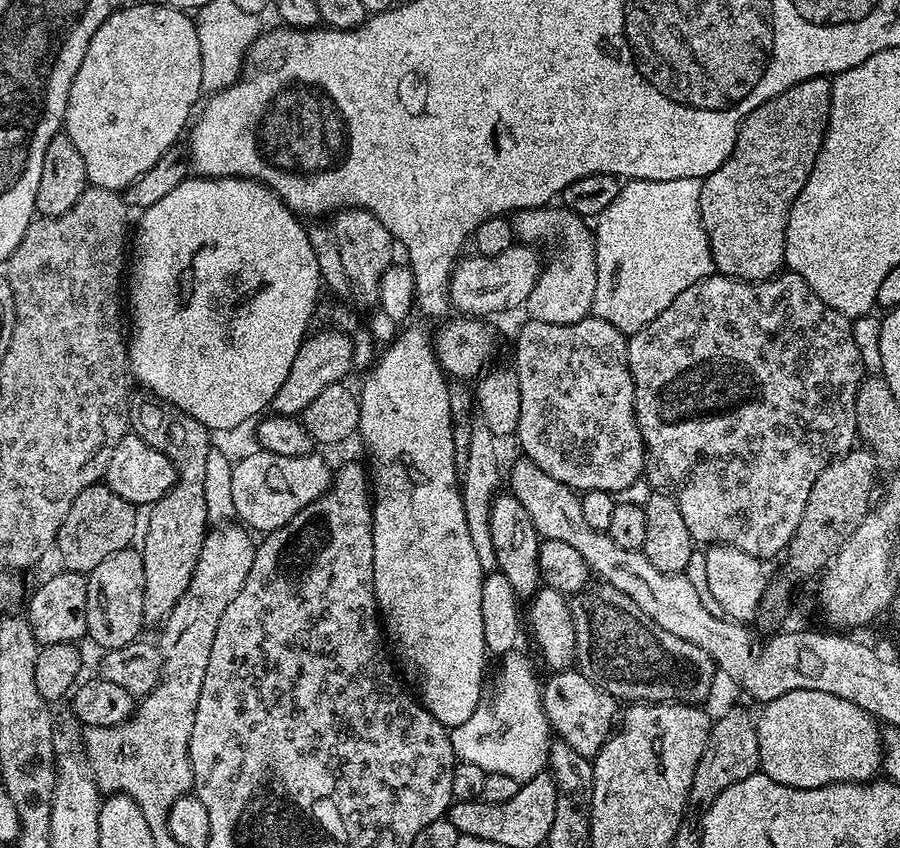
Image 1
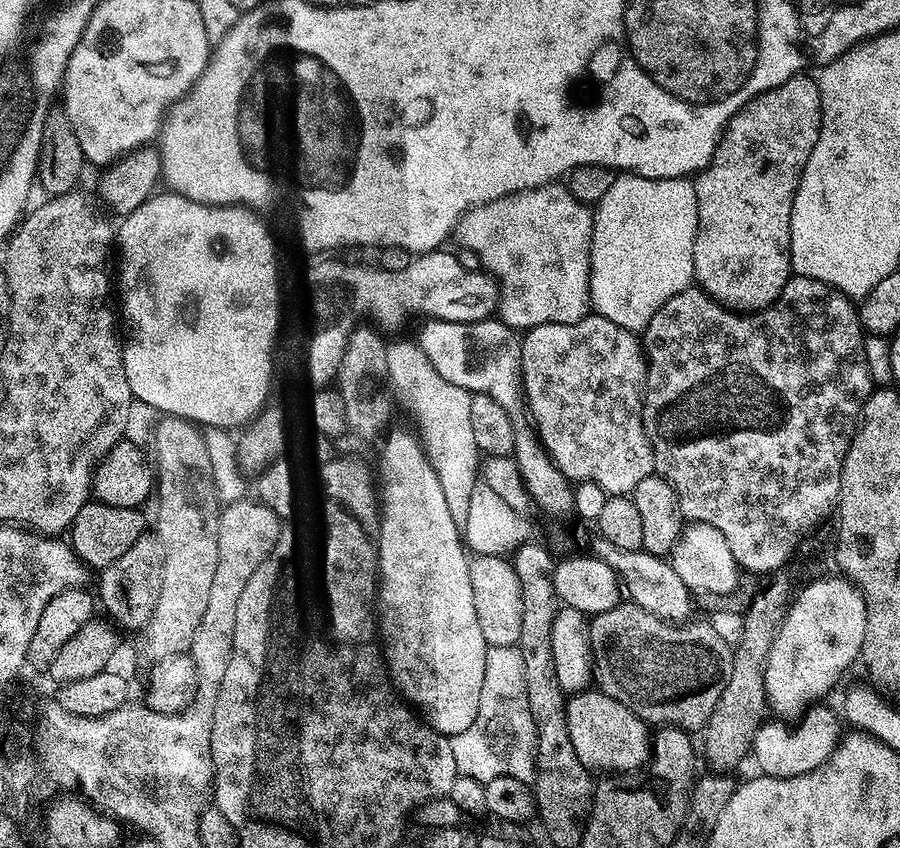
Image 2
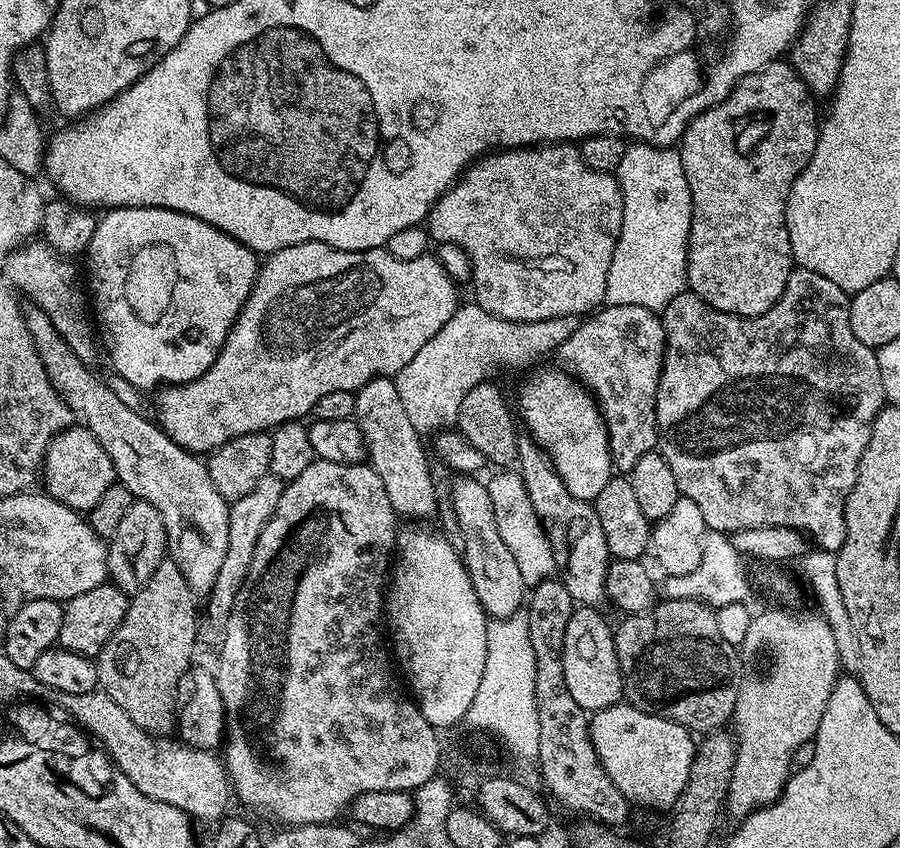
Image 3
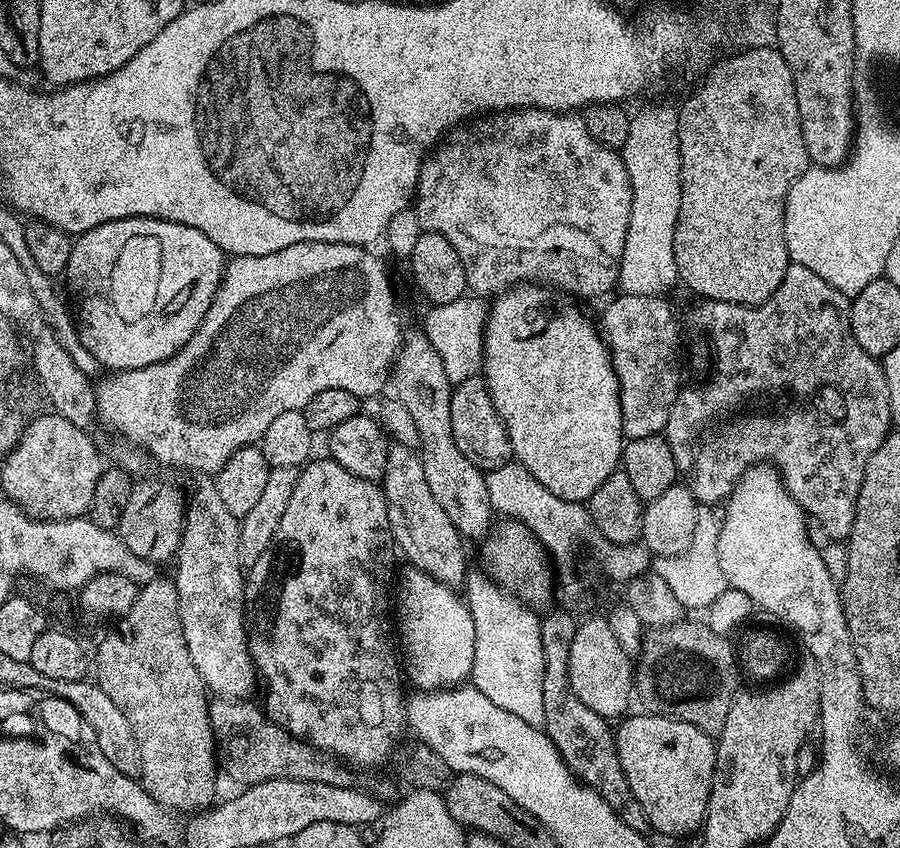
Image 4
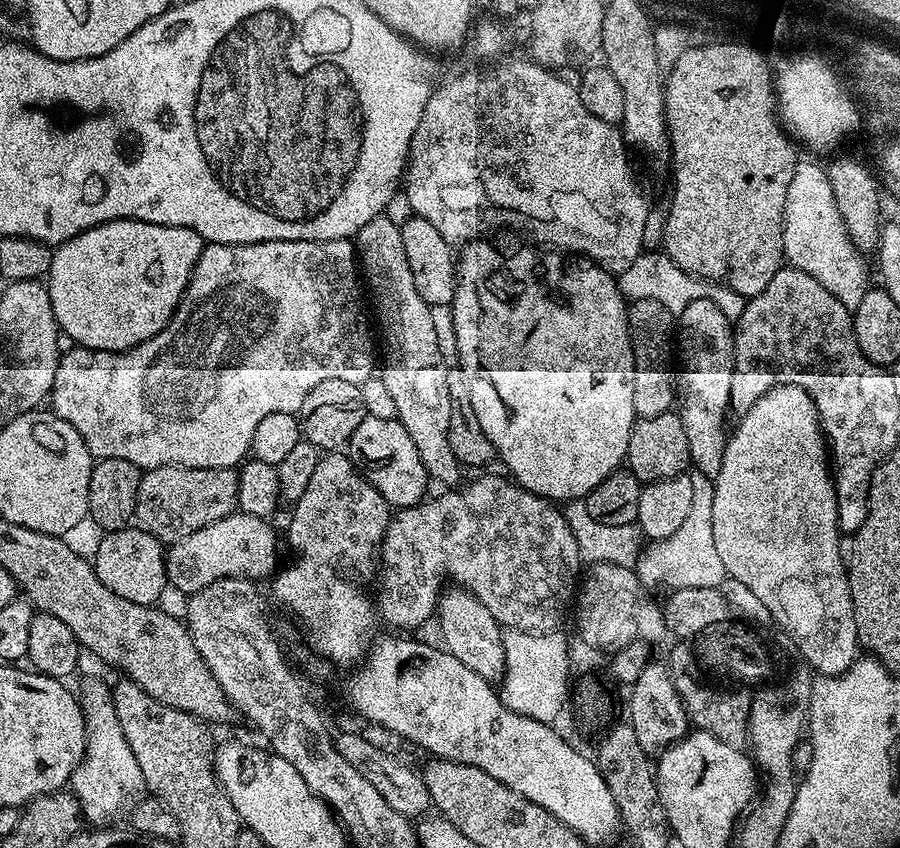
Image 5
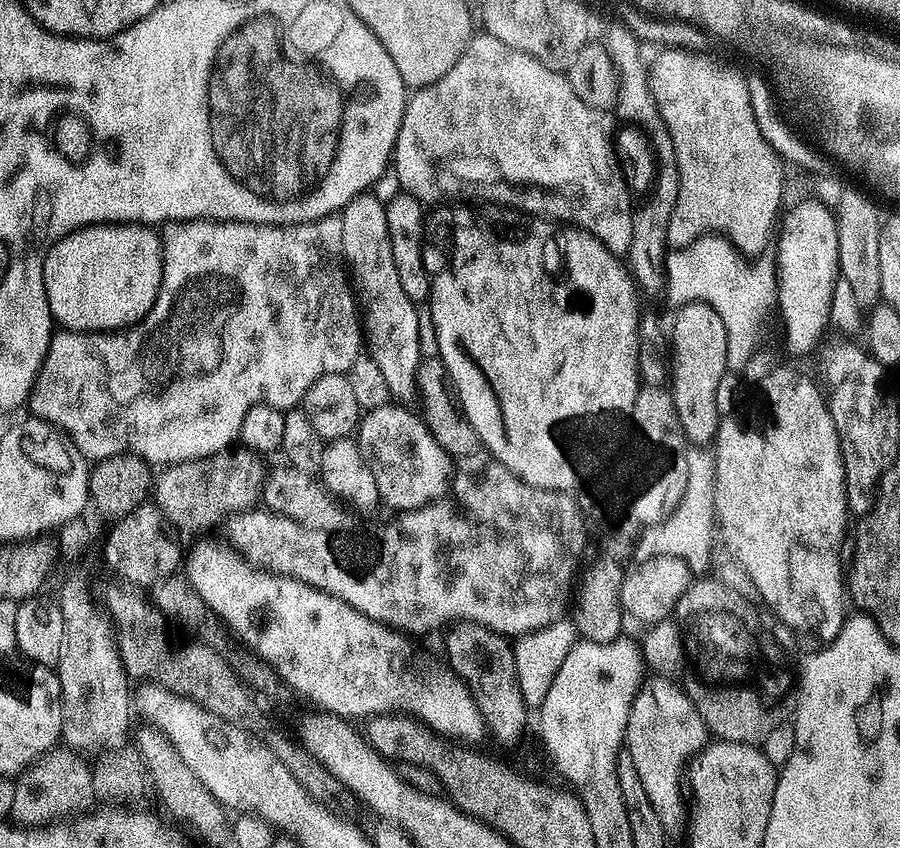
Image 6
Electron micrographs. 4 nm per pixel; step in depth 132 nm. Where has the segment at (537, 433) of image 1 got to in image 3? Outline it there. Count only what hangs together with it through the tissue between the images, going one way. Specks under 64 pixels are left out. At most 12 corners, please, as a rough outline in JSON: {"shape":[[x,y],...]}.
{"shape":[[593,311],[558,350],[617,473],[657,447],[663,319]]}

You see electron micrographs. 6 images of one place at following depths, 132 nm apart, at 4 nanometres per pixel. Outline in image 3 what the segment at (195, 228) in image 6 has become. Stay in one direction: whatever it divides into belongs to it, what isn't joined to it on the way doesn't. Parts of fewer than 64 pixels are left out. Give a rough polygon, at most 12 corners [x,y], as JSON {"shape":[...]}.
{"shape":[[435,255],[263,257],[220,353],[155,393],[211,454],[395,377],[458,307]]}

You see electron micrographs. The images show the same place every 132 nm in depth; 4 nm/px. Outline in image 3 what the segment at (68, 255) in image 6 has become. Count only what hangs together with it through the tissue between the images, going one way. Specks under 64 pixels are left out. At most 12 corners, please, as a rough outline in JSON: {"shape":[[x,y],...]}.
{"shape":[[114,208],[86,253],[112,372],[197,380],[257,253],[190,214]]}

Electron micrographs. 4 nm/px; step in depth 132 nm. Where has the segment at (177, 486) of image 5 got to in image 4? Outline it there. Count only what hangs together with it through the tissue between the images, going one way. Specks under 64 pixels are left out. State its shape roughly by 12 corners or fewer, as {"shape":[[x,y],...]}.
{"shape":[[133,483],[120,541],[151,564],[171,561],[184,533],[185,493]]}

